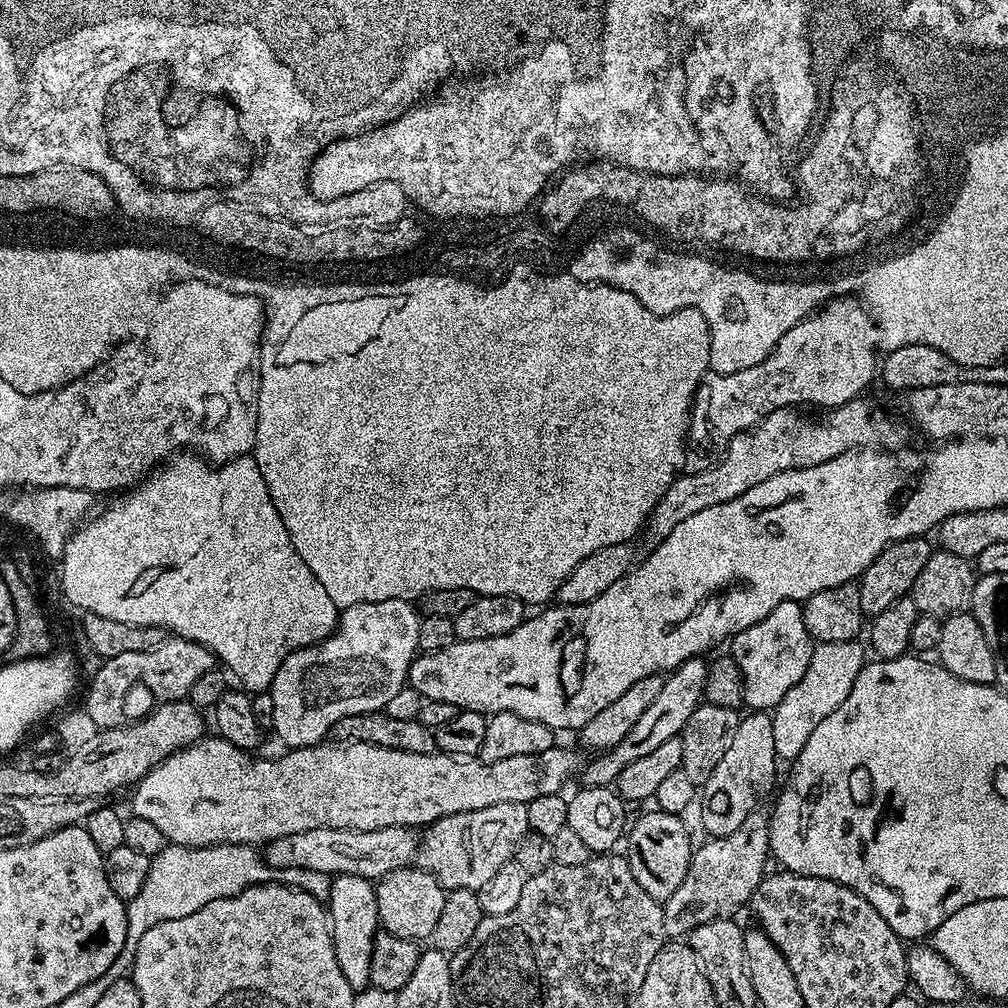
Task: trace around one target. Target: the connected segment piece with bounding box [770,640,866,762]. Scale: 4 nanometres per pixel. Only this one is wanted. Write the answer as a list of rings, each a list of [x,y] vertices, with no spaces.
[[[856,640],[826,642],[813,647],[806,674],[802,674],[799,682],[786,690],[786,698],[782,698],[782,702],[778,702],[770,712],[774,726],[774,750],[781,761],[791,762],[802,754],[802,746],[810,742],[814,729],[830,718],[830,714],[834,714],[842,702],[846,702],[846,694],[850,694],[865,663],[864,648]]]

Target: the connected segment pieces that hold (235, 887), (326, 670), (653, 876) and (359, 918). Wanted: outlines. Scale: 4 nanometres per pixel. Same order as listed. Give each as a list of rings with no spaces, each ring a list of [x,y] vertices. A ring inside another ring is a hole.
[[[172,844],[162,849],[149,863],[148,877],[138,895],[127,901],[128,910],[128,939],[135,942],[139,940],[146,930],[150,930],[155,924],[161,924],[164,920],[174,918],[186,918],[186,914],[194,914],[206,902],[214,902],[223,896],[236,896],[239,892],[245,892],[247,888],[253,888],[255,884],[275,884],[287,881],[290,876],[289,869],[279,868],[269,864],[263,855],[260,856],[252,846],[197,846],[185,848],[183,844]]]
[[[320,656],[320,660],[304,664],[300,672],[296,672],[296,668],[288,672],[288,662],[284,659],[272,680],[270,689],[272,728],[279,738],[288,744],[287,747],[293,749],[315,747],[329,735],[339,718],[349,717],[350,714],[383,711],[391,698],[406,685],[407,679],[403,676],[392,676],[392,672],[388,672],[388,664],[384,664],[380,656],[340,656],[340,660],[324,660],[324,656]]]
[[[651,811],[638,817],[633,828],[631,825],[626,836],[626,859],[638,886],[642,886],[642,890],[646,890],[650,898],[663,902],[670,898],[670,894],[674,894],[674,890],[678,890],[678,886],[682,886],[682,878],[686,878],[692,864],[694,843],[688,837],[688,828],[680,821],[683,819],[679,815]]]
[[[336,876],[332,884],[332,908],[330,904],[330,931],[332,933],[332,945],[338,958],[338,966],[350,982],[353,990],[363,990],[369,987],[370,966],[372,958],[372,943],[378,931],[378,906],[376,905],[376,890],[373,881],[364,880],[361,876]]]

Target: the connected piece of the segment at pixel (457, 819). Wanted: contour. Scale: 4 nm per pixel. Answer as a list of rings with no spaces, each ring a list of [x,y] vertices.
[[[514,802],[450,814],[427,825],[424,836],[419,837],[414,860],[446,890],[478,890],[515,857],[518,842],[529,830],[525,805]]]

